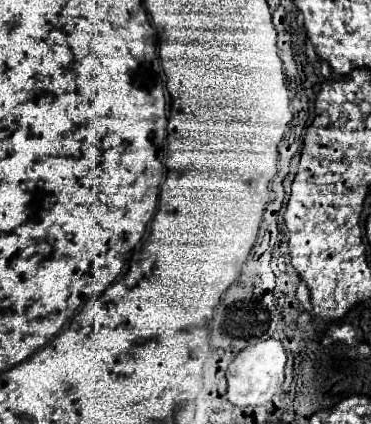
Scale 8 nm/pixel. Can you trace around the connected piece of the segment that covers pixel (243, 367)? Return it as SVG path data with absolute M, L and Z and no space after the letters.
M266 340L254 346L244 348L228 366L226 370L226 380L228 380L228 400L234 406L262 406L272 396L282 392L282 382L284 382L284 366L286 366L286 350L282 342L278 340Z

